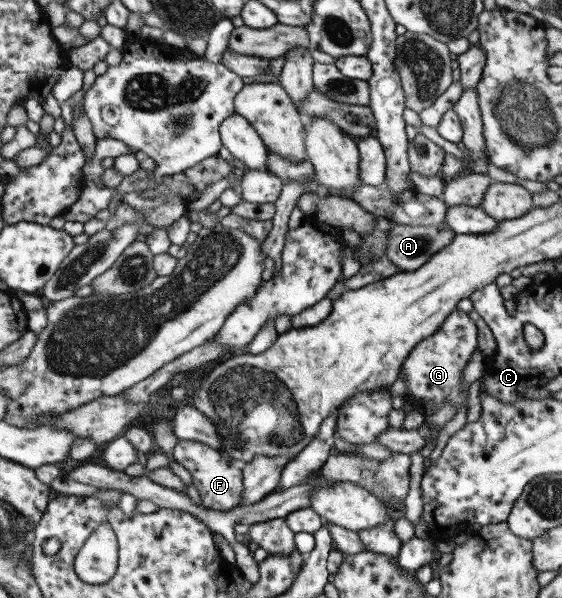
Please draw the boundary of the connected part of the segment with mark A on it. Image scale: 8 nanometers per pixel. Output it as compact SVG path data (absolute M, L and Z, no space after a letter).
M392 224L387 235L384 257L399 269L398 272L411 272L426 263L434 253L446 247L455 233L450 229L437 230L434 226L413 226L408 224Z

